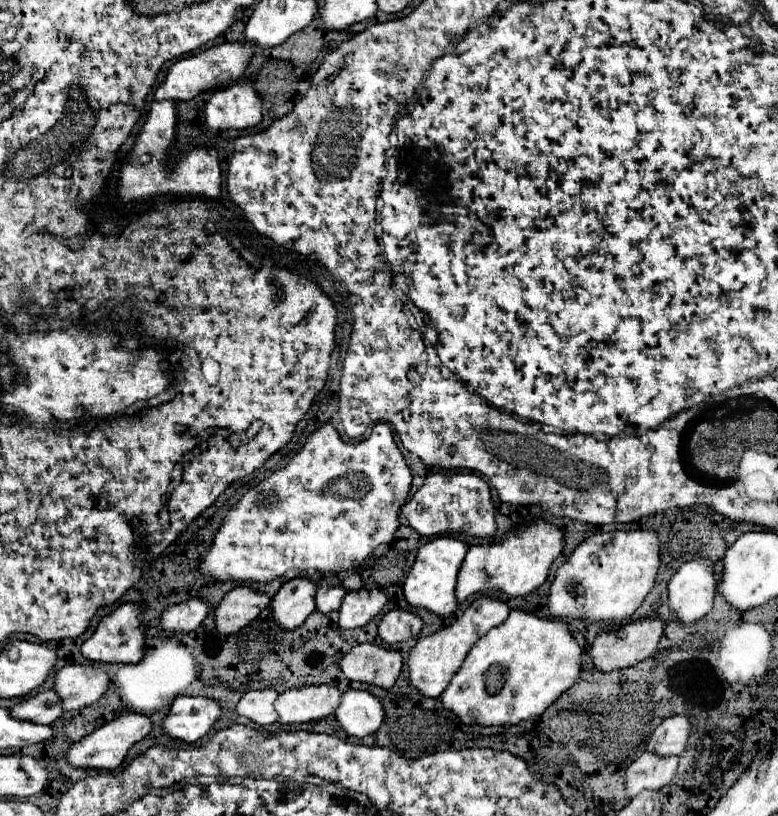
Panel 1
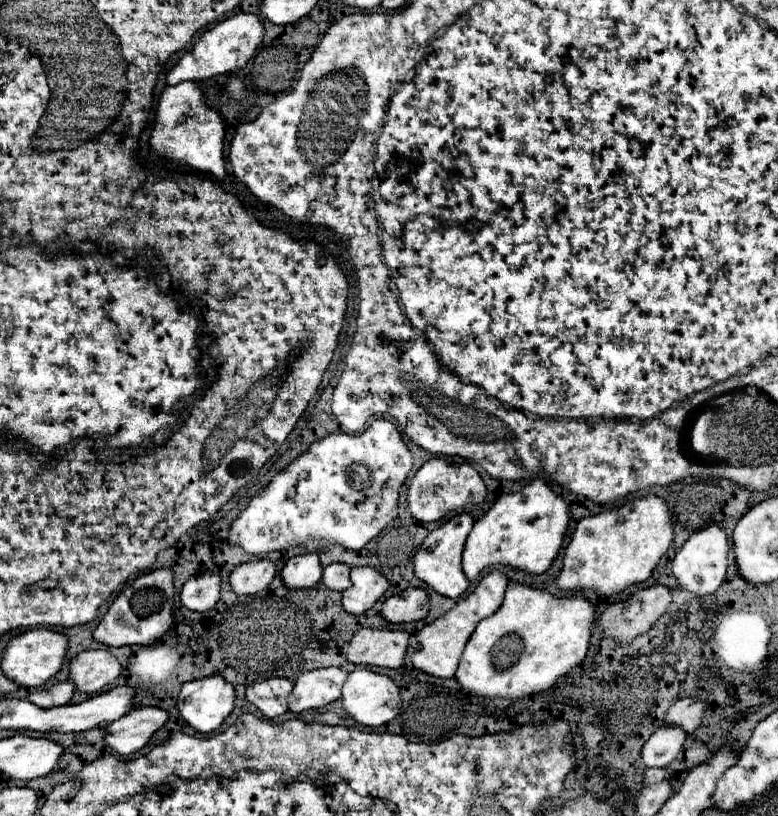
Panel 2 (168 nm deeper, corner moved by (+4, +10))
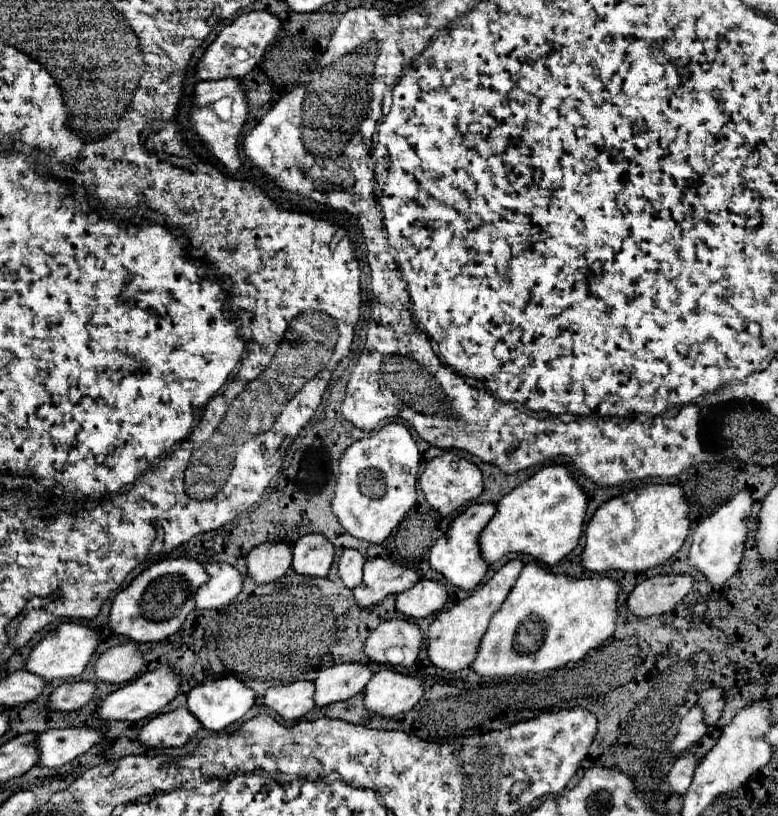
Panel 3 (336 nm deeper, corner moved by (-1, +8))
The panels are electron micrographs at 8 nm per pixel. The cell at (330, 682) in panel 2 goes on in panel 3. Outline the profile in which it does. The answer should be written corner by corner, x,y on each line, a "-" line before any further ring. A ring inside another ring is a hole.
340,664
320,670
318,678
314,680
316,706
328,706
352,698
364,690
370,676
372,672
364,664

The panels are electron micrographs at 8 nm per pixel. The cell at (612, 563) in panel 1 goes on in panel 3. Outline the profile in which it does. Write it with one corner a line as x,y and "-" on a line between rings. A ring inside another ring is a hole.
646,484
634,488
602,504
588,522
582,566
588,572
596,574
604,574
610,570
642,574
664,564
672,554
676,554
684,544
688,530
688,504
680,486

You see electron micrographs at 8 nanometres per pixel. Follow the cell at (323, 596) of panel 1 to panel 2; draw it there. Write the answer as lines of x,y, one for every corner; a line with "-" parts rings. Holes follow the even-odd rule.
329,564
327,568
323,568
323,584
331,590
339,590
343,592
345,588
351,586
351,578
349,578
349,566
347,564

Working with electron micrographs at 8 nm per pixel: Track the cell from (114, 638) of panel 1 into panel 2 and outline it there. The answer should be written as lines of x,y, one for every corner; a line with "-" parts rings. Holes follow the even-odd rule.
159,568
149,574
137,576
111,604
99,626
95,628
95,640
107,646
125,646
125,644
153,644
157,642
173,624
175,616
175,586
173,570

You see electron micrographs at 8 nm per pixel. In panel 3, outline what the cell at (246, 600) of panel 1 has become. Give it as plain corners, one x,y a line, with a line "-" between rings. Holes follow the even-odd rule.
266,542
246,556
246,576
252,578
256,584
270,584
284,576
290,564
292,548
286,542

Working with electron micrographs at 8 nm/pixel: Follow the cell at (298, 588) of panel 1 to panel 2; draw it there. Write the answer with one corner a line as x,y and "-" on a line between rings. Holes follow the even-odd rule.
309,552
289,558
281,576
289,590
313,588
321,580
321,570
323,568
319,564
319,556
315,552

